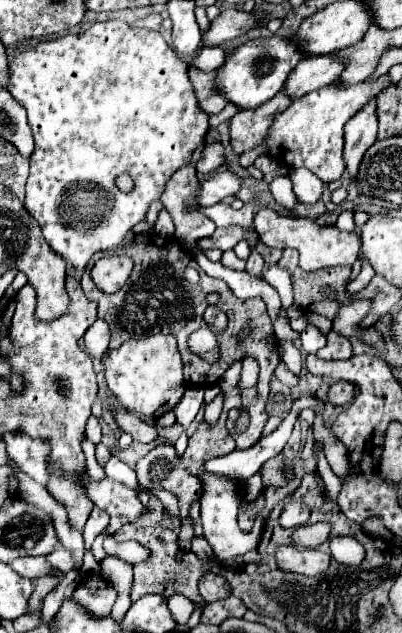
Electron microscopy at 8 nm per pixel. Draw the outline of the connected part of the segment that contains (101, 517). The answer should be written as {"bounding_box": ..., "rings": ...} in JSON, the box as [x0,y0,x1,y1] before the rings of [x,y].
{"bounding_box":[83,506,109,550],"rings":[[[97,506],[93,507],[93,510],[85,524],[83,532],[87,532],[87,540],[85,541],[85,550],[89,550],[99,533],[109,524],[109,515],[99,509]]]}

